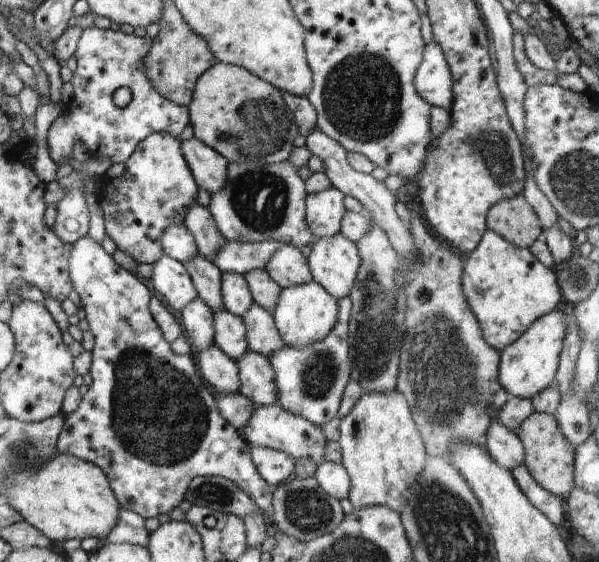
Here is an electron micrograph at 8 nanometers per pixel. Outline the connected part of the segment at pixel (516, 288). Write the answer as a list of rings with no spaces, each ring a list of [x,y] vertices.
[[[487,228],[480,244],[476,246],[472,253],[464,257],[462,290],[464,290],[464,296],[466,296],[466,302],[468,302],[470,310],[476,316],[478,324],[483,330],[486,344],[499,352],[518,340],[535,320],[559,309],[564,301],[554,270],[540,264],[538,258],[530,254],[529,248],[518,248],[512,242],[504,240],[502,236],[498,236],[496,232]]]

